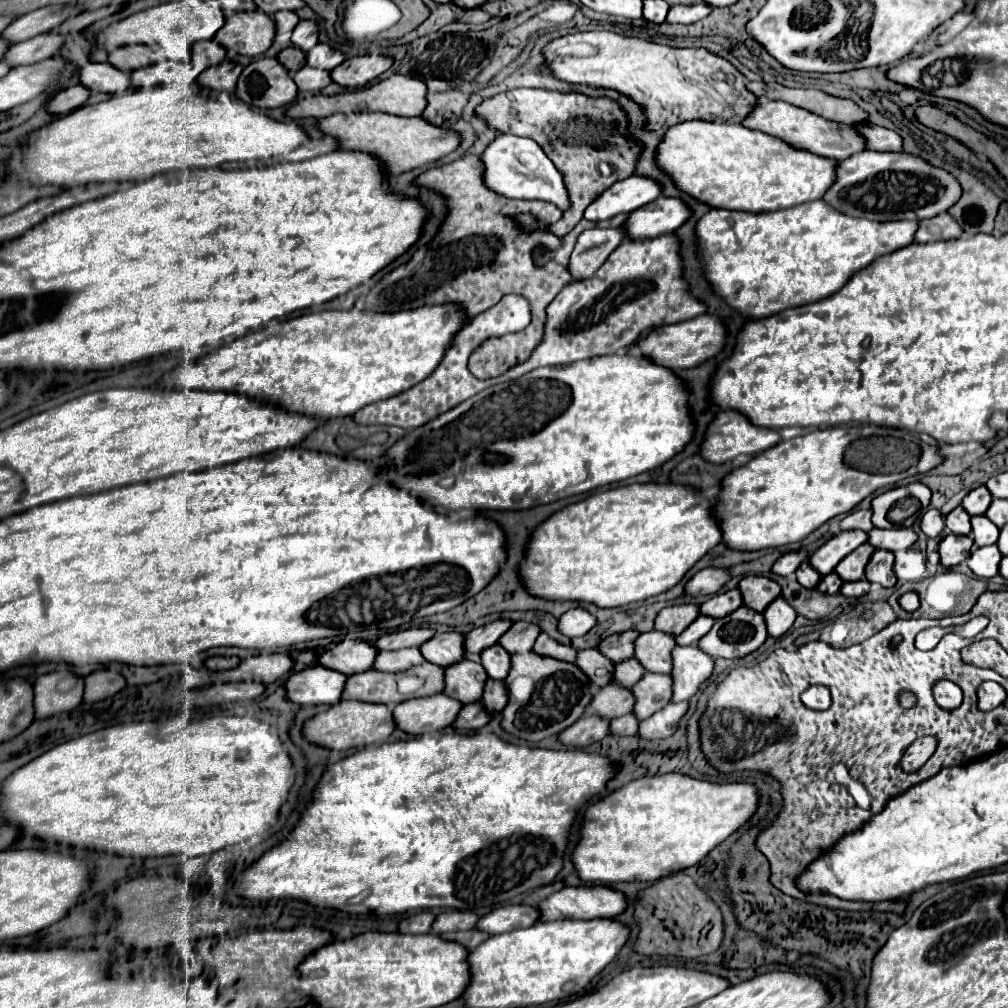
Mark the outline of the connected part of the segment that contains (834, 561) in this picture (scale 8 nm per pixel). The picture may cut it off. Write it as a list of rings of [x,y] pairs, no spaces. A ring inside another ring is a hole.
[[[850,530],[850,532],[840,532],[836,536],[832,536],[824,546],[820,546],[812,556],[810,556],[810,564],[812,568],[816,568],[822,576],[834,572],[834,568],[850,554],[854,552],[860,544],[864,544],[868,540],[868,532],[864,530]]]

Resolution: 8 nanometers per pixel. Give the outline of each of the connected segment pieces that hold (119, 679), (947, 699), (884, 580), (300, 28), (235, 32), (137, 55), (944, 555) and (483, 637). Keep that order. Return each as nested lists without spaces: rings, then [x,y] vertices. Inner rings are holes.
[[[98,668],[86,676],[84,702],[98,702],[114,696],[126,686],[124,676],[114,668]]]
[[[940,680],[936,682],[934,686],[934,700],[940,708],[944,710],[954,710],[962,704],[962,692],[960,692],[960,686],[956,686],[954,682],[948,682],[948,680]]]
[[[876,550],[872,554],[872,562],[868,562],[868,570],[864,576],[868,582],[878,582],[886,588],[896,584],[894,574],[894,554],[888,550]]]
[[[300,20],[292,32],[292,44],[308,52],[318,42],[318,24],[316,20]]]
[[[238,12],[226,18],[226,24],[216,32],[214,40],[238,54],[256,58],[262,56],[274,42],[274,18],[264,12]]]
[[[142,44],[120,46],[114,52],[110,52],[108,62],[124,72],[132,72],[132,70],[152,64],[152,50],[150,46],[142,46]]]
[[[948,534],[942,538],[940,542],[940,564],[946,568],[958,566],[962,560],[968,558],[970,550],[972,550],[974,542],[970,536],[956,536],[956,534]]]
[[[494,620],[486,626],[474,628],[470,634],[466,634],[466,652],[476,652],[480,654],[484,648],[492,646],[498,642],[498,638],[508,632],[508,628],[512,626],[510,620]]]

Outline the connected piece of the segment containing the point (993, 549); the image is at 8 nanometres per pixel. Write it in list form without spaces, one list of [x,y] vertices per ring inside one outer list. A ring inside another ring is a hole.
[[[996,544],[992,546],[982,546],[982,548],[974,548],[970,558],[968,558],[968,566],[972,568],[972,572],[976,576],[982,578],[994,578],[1000,574],[1000,550]]]

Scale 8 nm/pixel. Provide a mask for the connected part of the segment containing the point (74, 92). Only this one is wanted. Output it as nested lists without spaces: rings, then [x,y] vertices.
[[[72,86],[72,88],[66,88],[62,92],[58,92],[50,102],[48,102],[48,112],[50,114],[56,114],[56,116],[64,116],[64,114],[70,114],[72,110],[80,108],[86,104],[86,100],[90,98],[90,90],[86,86]]]

